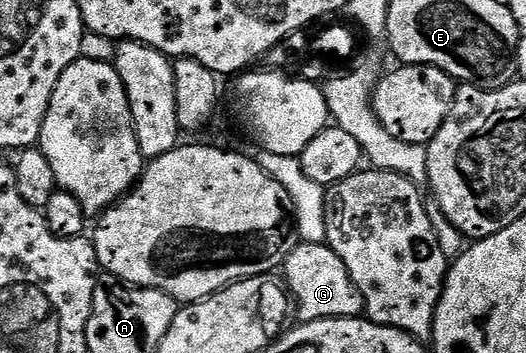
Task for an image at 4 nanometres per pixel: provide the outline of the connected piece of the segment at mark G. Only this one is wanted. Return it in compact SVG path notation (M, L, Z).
M300 242L288 254L284 265L284 283L296 305L299 321L352 320L366 311L366 303L348 272L348 266L330 249L330 245Z

